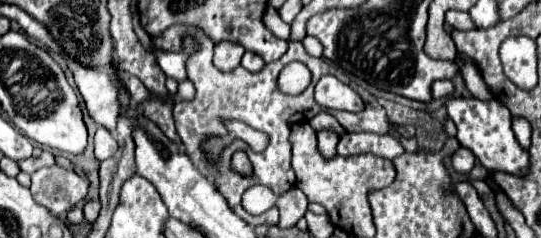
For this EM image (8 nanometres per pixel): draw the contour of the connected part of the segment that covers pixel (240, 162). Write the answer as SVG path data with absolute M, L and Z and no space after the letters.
M243 151L233 155L233 169L241 175L251 175L251 163L247 161L247 155Z

